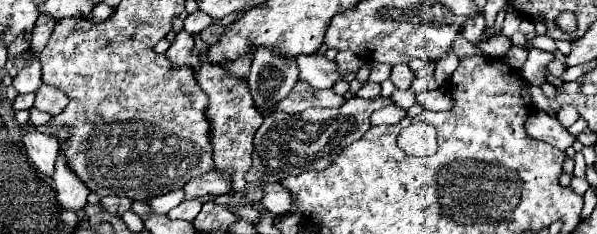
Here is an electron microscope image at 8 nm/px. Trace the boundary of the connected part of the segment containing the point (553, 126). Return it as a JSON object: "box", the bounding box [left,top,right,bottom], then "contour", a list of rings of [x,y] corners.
{"box":[525,109,575,151],"contour":[[[533,109],[527,123],[525,123],[525,129],[527,129],[527,135],[531,139],[537,139],[537,141],[543,141],[543,143],[549,143],[561,151],[565,151],[567,147],[573,145],[575,137],[563,127],[559,125],[559,121],[551,115],[547,115],[545,111],[541,109]]]}

